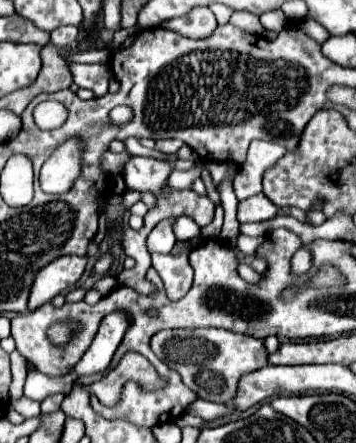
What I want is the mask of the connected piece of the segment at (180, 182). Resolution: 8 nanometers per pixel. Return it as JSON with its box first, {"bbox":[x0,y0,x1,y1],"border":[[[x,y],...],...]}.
{"bbox":[168,161,202,189],"border":[[[196,161],[196,167],[192,171],[172,171],[170,177],[168,177],[168,183],[170,187],[176,187],[176,189],[188,189],[192,185],[192,181],[196,177],[200,177],[200,163],[202,161]]]}

